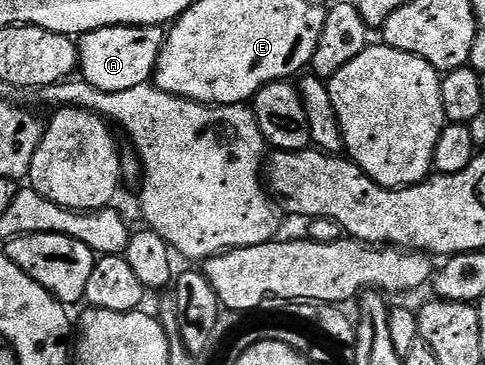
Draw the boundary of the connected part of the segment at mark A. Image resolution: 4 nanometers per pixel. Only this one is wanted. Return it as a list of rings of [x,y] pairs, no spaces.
[[[102,27],[78,36],[78,70],[81,78],[93,89],[105,89],[105,93],[121,93],[125,89],[137,89],[137,85],[151,83],[157,57],[161,53],[167,31],[158,27]]]

